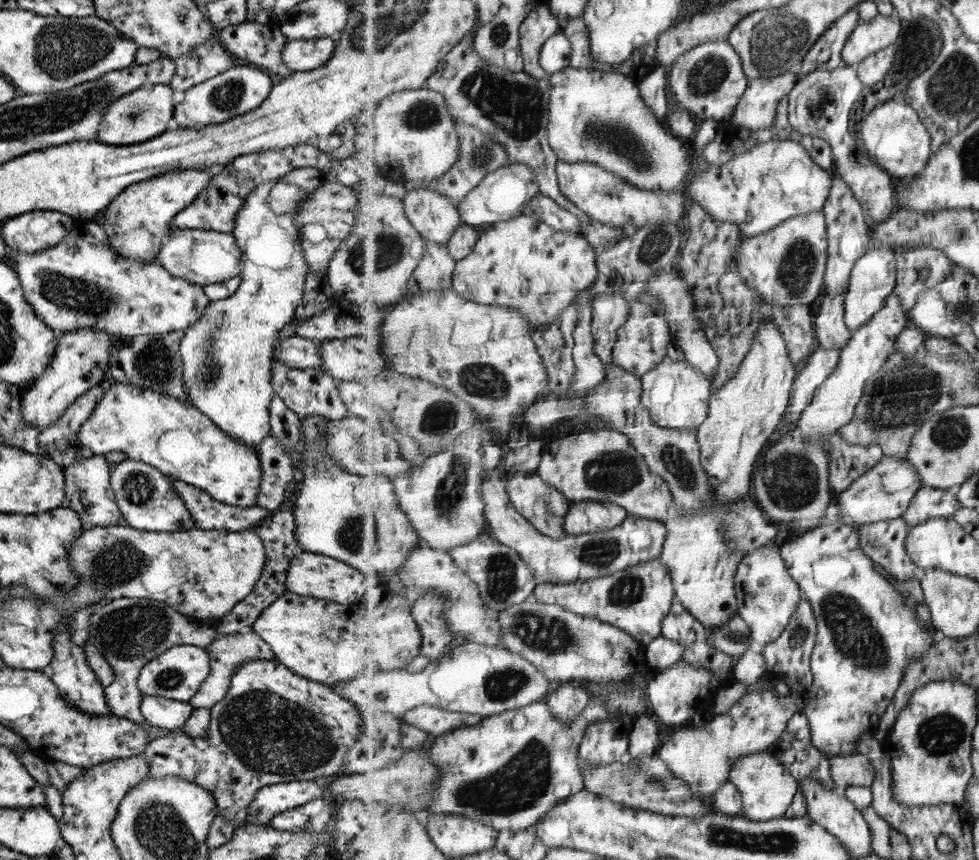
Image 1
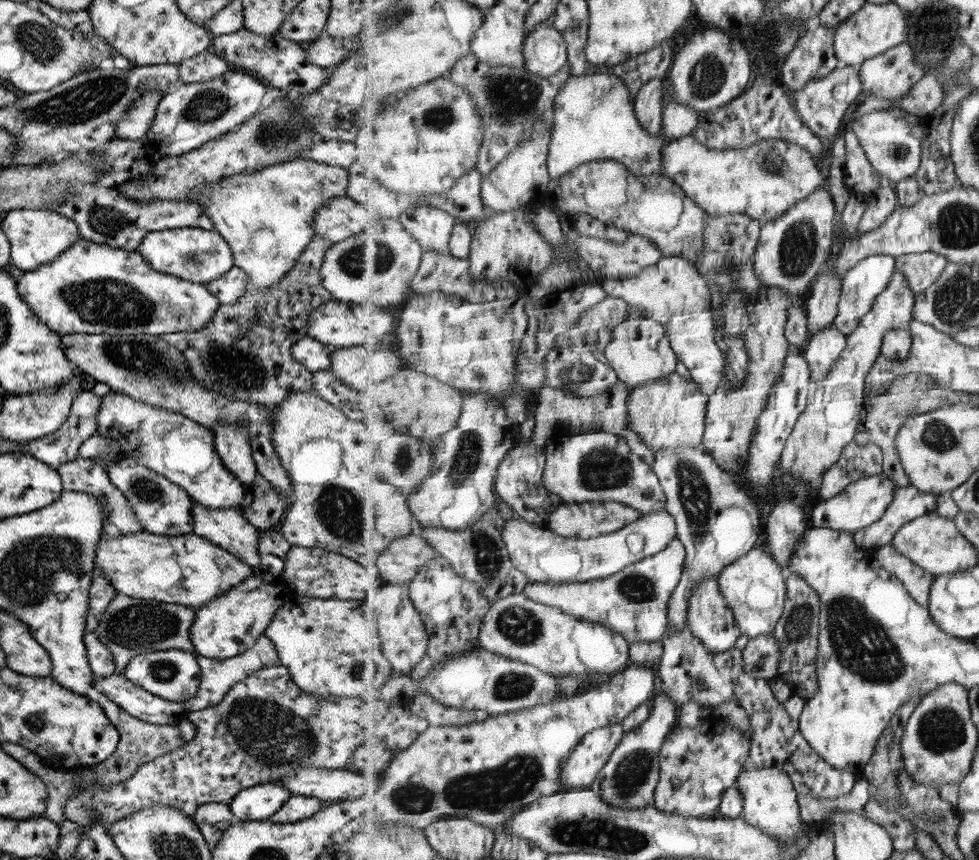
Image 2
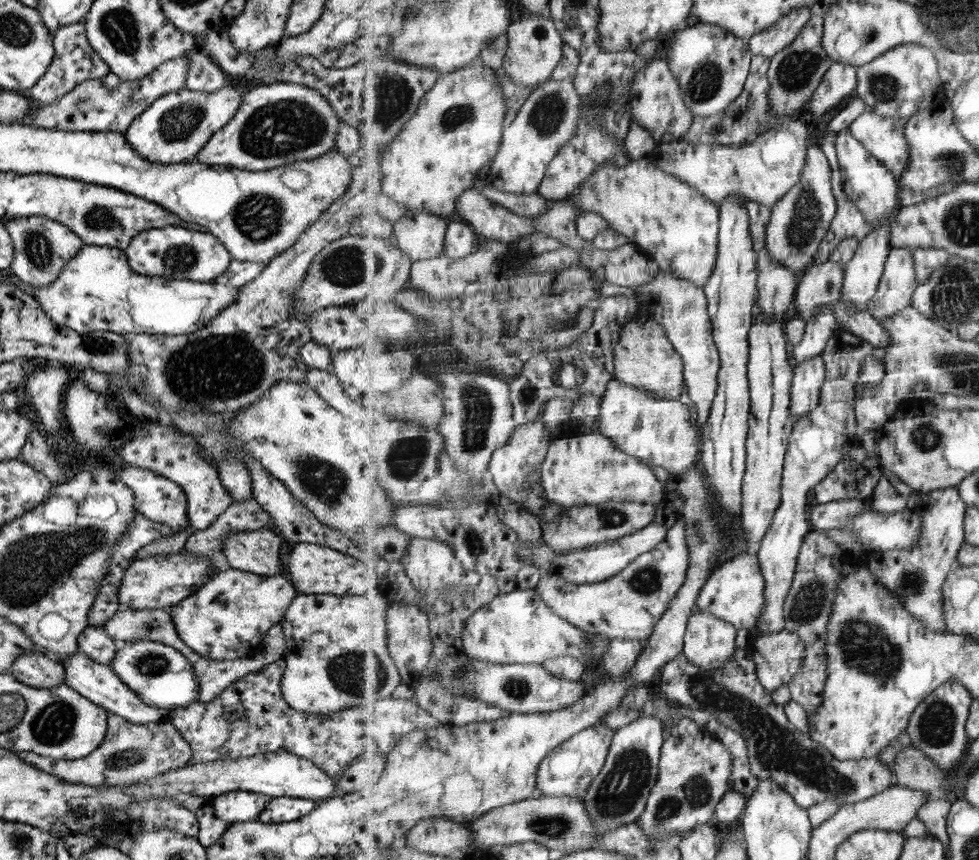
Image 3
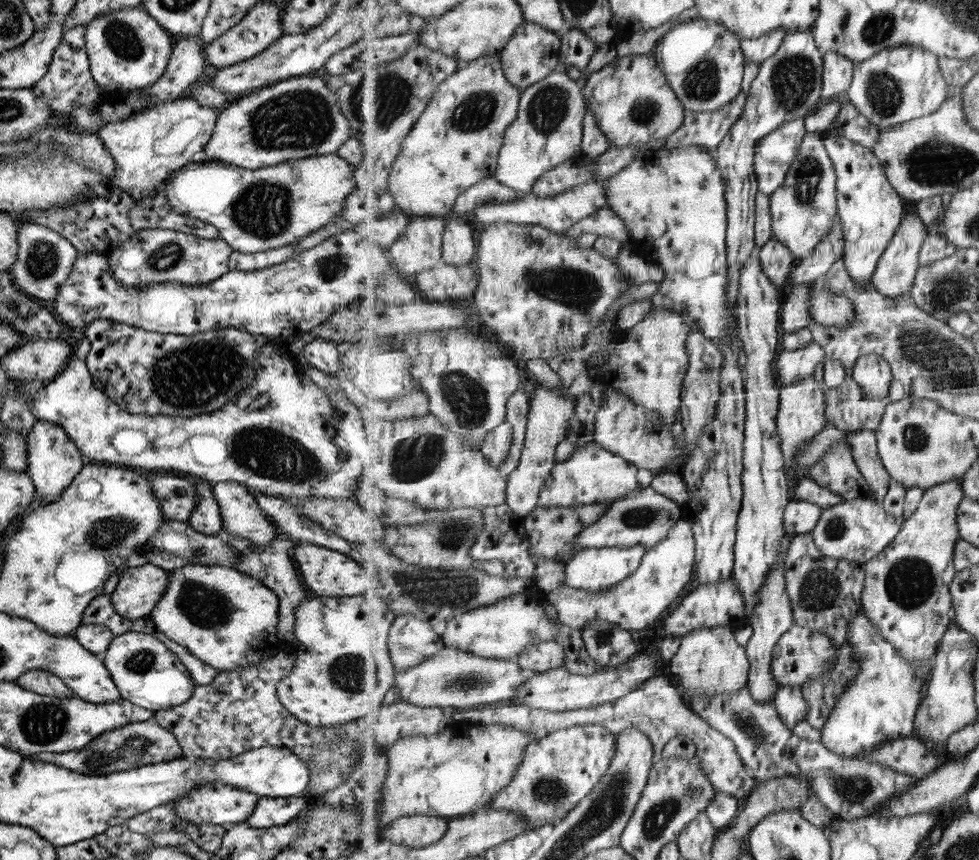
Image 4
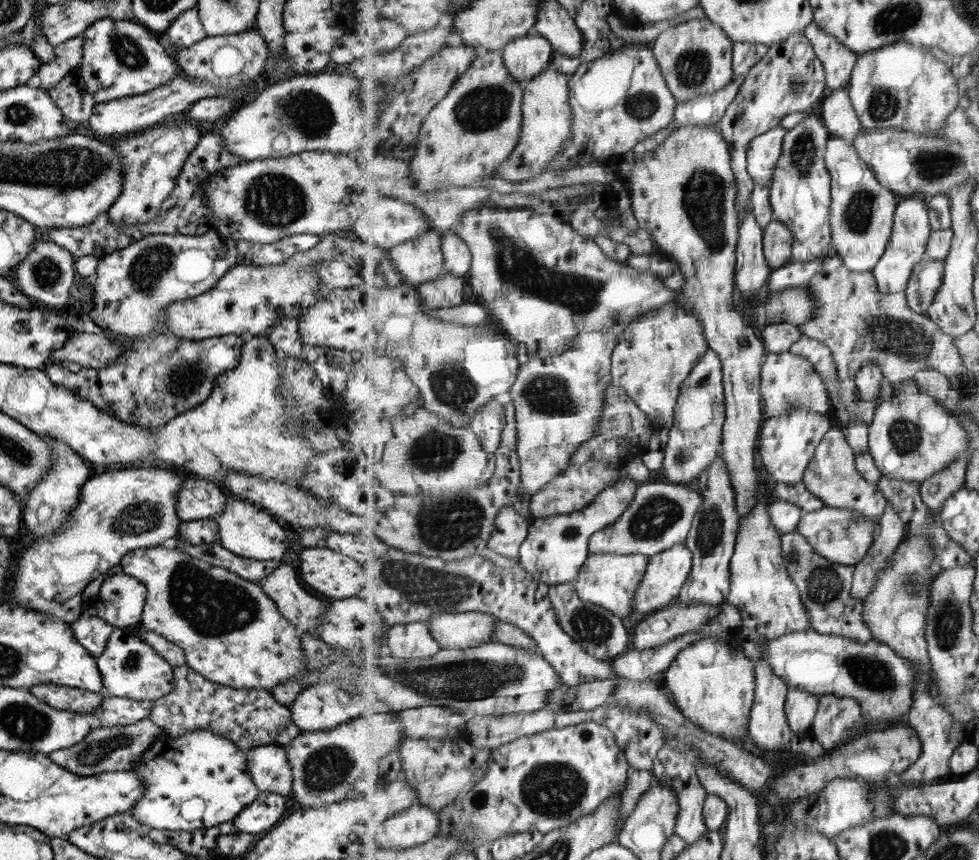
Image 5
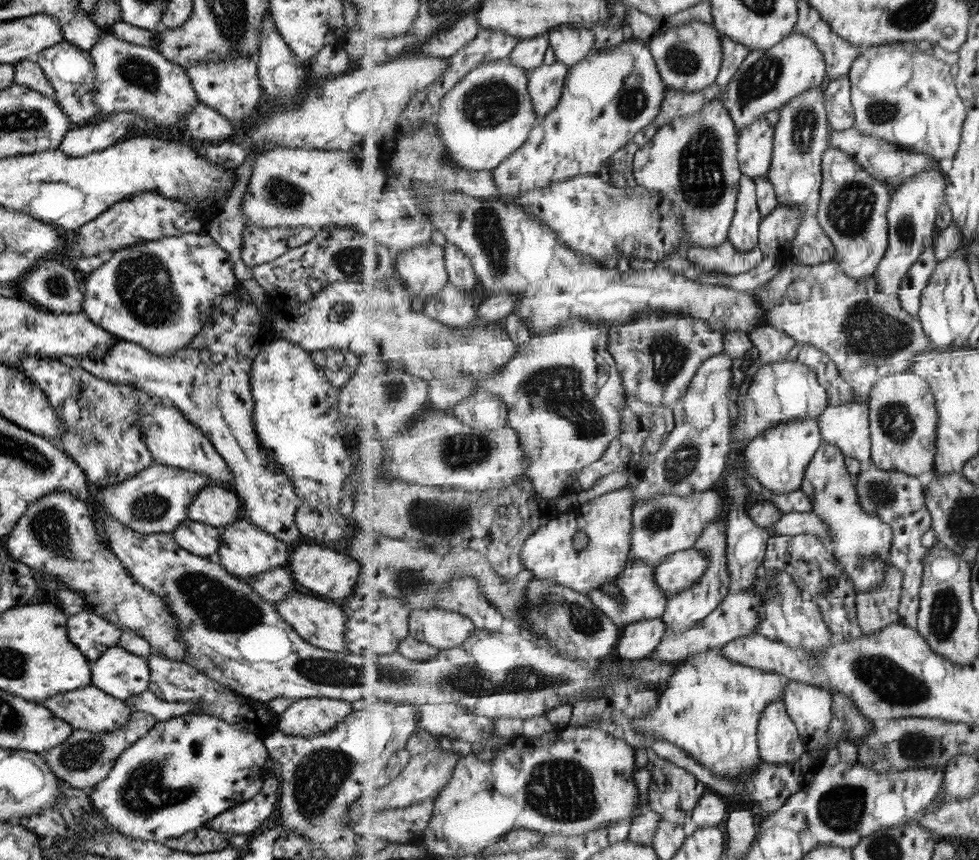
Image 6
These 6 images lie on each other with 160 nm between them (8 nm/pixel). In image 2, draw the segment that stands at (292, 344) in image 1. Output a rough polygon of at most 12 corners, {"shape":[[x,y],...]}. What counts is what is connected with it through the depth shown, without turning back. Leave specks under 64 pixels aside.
{"shape":[[307,336],[292,358],[311,372],[330,370],[328,346]]}

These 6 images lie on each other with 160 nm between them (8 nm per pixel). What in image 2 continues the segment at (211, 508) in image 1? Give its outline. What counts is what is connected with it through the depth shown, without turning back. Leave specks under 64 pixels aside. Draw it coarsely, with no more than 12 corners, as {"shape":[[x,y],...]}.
{"shape":[[192,505],[192,533],[259,564],[260,531],[237,507]]}

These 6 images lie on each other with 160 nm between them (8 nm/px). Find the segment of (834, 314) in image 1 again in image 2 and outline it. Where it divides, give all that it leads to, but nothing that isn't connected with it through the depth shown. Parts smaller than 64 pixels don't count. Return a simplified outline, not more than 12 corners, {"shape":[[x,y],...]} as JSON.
{"shape":[[833,326],[811,337],[804,357],[814,385],[827,379],[847,346]]}

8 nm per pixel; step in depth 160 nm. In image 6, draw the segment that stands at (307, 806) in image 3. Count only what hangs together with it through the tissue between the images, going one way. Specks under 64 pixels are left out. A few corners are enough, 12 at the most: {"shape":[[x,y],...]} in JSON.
{"shape":[[279,778],[204,824],[248,835],[276,810]]}

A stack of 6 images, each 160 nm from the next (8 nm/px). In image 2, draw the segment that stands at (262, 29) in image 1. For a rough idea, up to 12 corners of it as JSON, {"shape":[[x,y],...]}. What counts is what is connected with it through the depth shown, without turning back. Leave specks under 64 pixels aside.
{"shape":[[243,27],[209,50],[295,97],[321,88],[330,67],[299,44]]}

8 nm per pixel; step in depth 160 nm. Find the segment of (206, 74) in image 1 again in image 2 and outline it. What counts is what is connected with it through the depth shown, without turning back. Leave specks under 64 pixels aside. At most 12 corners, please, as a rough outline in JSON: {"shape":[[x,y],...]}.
{"shape":[[209,49],[177,65],[180,84],[207,82],[228,71]]}

